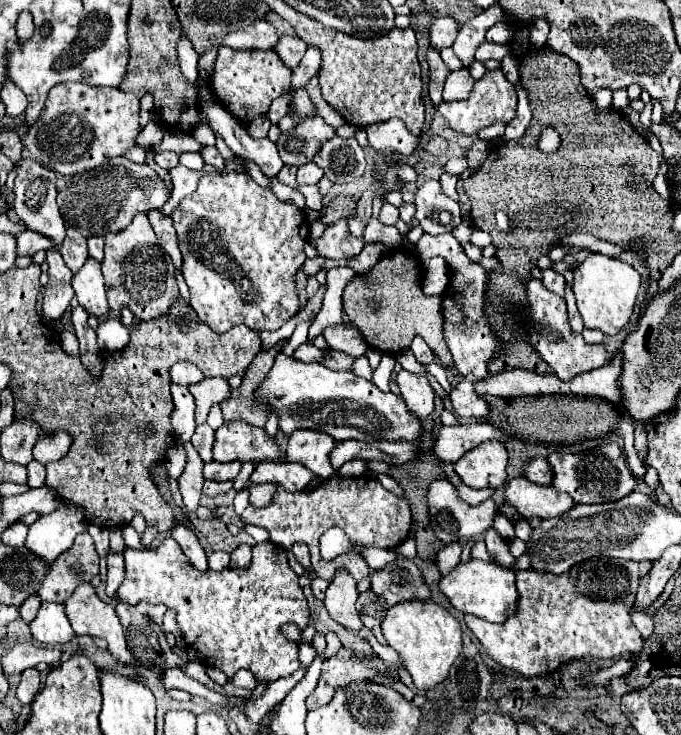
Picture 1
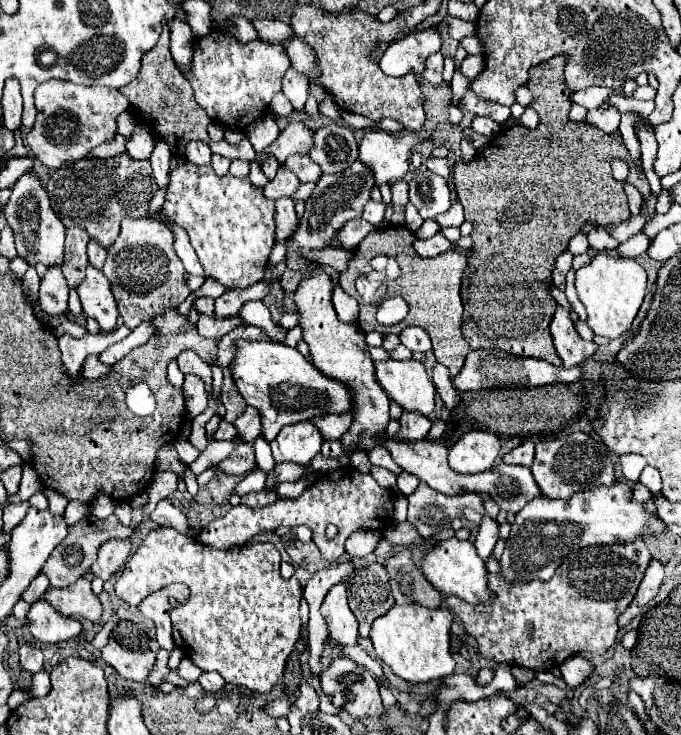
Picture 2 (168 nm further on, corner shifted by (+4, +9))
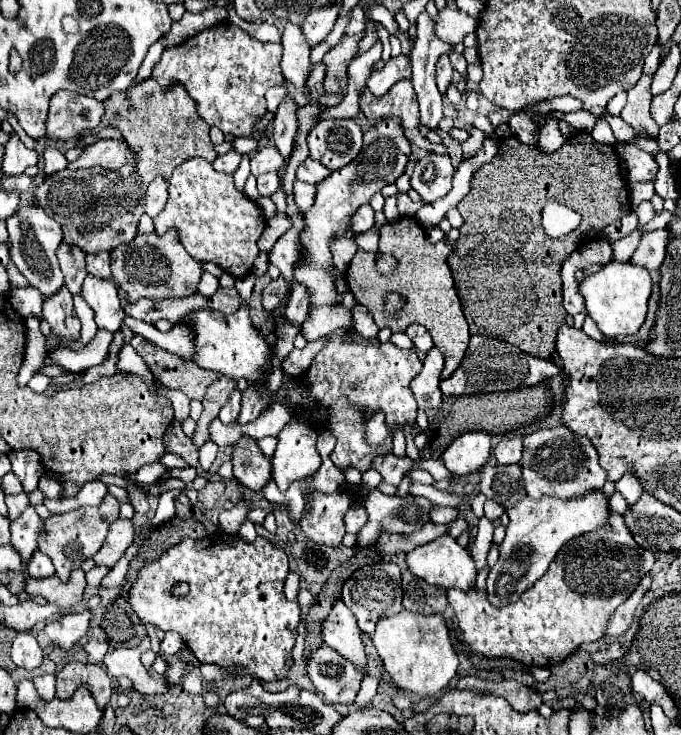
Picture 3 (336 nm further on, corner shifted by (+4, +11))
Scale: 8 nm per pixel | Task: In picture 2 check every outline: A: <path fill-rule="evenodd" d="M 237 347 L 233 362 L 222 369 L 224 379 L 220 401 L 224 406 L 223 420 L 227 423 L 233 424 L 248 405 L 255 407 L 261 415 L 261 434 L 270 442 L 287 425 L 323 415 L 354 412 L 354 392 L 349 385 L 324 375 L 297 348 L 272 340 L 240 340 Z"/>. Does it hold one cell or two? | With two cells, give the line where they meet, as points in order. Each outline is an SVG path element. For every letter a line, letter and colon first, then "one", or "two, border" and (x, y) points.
A: two, border (230, 366), (235, 387), (247, 405)

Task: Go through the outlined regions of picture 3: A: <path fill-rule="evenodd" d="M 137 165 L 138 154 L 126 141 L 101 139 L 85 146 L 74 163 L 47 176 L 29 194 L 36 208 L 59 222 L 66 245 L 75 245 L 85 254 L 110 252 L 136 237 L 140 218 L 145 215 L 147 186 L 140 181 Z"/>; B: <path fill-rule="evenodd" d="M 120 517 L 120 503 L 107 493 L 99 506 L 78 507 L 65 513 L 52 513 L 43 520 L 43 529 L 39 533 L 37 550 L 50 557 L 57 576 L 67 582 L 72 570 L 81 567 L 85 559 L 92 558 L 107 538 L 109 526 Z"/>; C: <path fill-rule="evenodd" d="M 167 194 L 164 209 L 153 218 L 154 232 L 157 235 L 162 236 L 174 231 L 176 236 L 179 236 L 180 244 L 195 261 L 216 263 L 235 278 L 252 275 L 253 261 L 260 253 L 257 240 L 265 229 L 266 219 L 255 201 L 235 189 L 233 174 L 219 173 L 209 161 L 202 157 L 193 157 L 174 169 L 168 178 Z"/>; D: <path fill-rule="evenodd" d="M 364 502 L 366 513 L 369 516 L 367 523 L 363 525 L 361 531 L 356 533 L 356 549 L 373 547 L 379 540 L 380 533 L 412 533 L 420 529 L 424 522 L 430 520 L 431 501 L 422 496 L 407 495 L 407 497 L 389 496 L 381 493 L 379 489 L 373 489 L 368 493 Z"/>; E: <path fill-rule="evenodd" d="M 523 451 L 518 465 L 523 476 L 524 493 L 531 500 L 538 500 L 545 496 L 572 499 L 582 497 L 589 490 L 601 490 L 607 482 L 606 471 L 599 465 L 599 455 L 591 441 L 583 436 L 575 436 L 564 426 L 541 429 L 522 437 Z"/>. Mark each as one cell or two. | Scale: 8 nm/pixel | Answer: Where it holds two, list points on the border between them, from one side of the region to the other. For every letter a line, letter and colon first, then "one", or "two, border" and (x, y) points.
A: two, border (135, 166), (126, 163), (115, 171), (106, 171), (99, 167), (76, 170), (68, 168)
B: one
C: one
D: one
E: one

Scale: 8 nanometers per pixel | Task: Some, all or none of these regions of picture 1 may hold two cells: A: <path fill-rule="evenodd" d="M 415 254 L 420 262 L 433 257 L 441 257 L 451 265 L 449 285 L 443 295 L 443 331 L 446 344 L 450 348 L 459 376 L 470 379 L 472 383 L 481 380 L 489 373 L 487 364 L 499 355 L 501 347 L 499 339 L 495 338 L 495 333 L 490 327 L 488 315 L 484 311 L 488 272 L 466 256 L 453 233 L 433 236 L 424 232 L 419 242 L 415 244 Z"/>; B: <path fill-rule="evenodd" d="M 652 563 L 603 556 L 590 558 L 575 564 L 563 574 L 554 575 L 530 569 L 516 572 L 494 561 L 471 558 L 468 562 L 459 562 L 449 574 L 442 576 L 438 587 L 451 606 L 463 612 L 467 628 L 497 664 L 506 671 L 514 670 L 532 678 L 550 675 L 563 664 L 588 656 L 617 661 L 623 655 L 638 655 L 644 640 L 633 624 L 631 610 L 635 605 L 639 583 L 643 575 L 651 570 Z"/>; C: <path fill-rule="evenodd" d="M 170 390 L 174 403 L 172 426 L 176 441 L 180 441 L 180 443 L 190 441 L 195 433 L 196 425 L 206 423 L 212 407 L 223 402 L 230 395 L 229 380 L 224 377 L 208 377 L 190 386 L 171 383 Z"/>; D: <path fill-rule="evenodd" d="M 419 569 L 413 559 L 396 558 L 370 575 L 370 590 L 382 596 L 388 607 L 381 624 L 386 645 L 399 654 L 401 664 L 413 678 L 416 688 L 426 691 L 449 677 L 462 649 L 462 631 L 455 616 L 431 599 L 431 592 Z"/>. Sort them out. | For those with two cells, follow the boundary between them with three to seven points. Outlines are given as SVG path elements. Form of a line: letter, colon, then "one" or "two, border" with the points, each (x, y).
A: one
B: two, border (515, 571), (517, 606), (508, 618), (501, 622), (491, 622), (468, 612), (464, 614)
C: two, border (188, 386), (187, 389), (194, 400), (193, 419), (195, 425)
D: two, border (430, 599), (405, 600), (388, 607)

